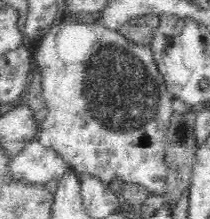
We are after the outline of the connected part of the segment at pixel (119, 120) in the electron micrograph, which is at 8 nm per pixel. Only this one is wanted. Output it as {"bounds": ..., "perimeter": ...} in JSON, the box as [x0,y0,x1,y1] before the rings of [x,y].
{"bounds":[33,18,173,195],"perimeter":[[[69,18],[60,25],[53,25],[45,31],[42,43],[39,50],[35,51],[35,58],[33,58],[33,67],[39,69],[39,76],[41,73],[42,82],[42,96],[47,105],[47,115],[39,125],[39,131],[36,141],[44,147],[55,150],[71,167],[76,171],[82,173],[90,173],[97,176],[103,181],[125,181],[125,183],[137,183],[149,191],[150,195],[161,194],[166,186],[166,139],[168,127],[170,126],[170,119],[172,118],[173,110],[171,108],[171,94],[167,93],[167,89],[160,75],[150,47],[142,46],[129,41],[121,35],[117,30],[113,31],[102,27],[101,25],[87,23],[78,23],[73,18]]]}

